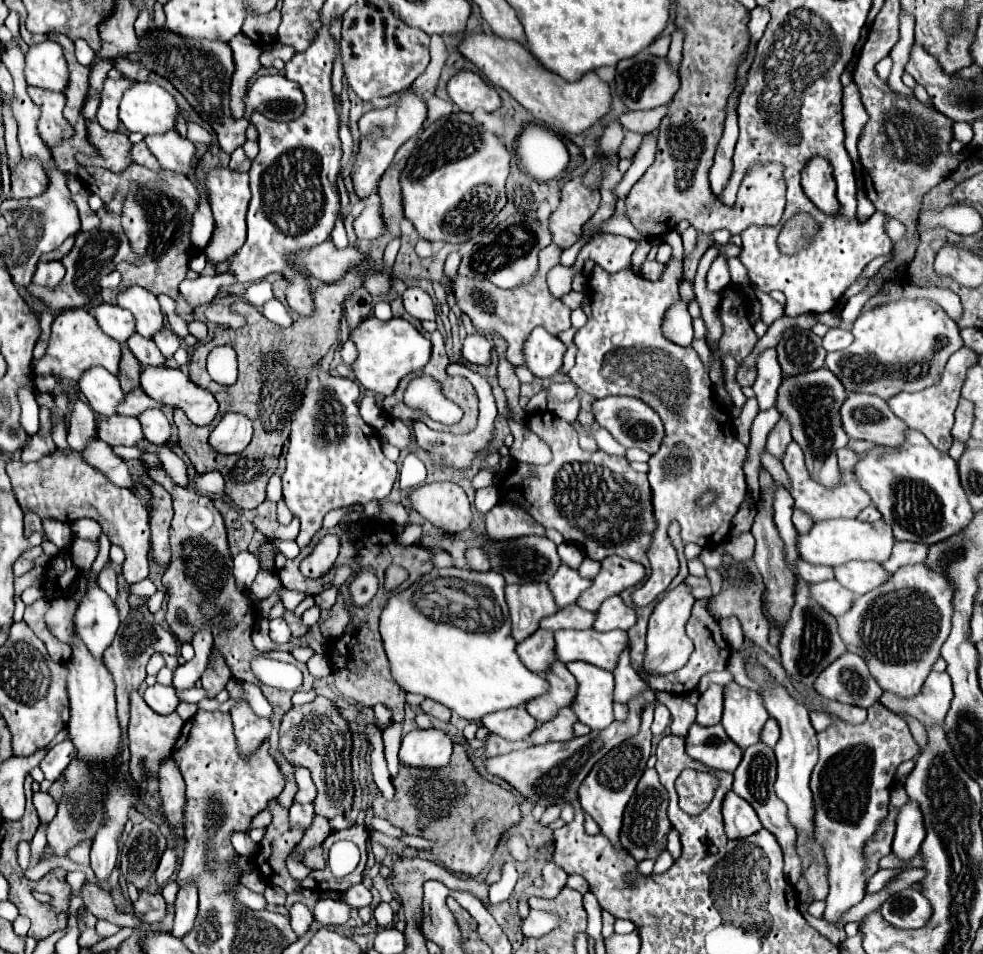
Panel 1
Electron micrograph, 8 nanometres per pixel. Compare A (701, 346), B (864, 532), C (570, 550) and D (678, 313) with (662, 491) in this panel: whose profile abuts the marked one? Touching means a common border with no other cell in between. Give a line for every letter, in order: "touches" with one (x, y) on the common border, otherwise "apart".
A: touches (699, 358)
B: apart
C: apart
D: touches (663, 331)

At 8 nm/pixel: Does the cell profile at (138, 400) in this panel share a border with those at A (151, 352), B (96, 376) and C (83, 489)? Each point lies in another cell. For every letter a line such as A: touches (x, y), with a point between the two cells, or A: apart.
A: apart
B: touches (120, 402)
C: apart

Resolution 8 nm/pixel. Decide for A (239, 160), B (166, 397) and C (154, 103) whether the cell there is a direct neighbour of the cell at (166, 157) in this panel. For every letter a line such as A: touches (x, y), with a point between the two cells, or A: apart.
A: apart
B: apart
C: touches (158, 133)

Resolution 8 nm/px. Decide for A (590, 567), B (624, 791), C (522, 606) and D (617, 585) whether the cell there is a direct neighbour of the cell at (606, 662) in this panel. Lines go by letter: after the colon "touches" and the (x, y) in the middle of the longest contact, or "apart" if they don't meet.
A: apart
B: apart
C: apart
D: apart

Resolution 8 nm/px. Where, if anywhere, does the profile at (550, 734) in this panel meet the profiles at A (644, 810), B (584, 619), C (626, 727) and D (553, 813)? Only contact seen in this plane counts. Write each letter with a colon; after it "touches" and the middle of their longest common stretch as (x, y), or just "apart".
A: apart
B: apart
C: touches (552, 741)
D: apart

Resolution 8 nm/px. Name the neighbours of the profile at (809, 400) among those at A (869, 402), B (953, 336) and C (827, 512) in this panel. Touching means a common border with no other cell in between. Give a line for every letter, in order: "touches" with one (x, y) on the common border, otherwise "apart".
A: touches (840, 418)
B: touches (836, 377)
C: touches (808, 469)

